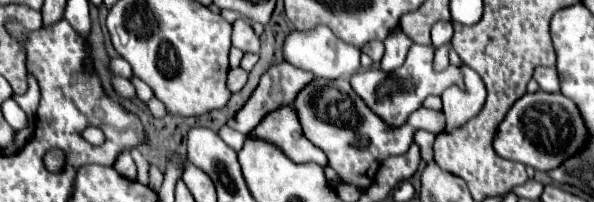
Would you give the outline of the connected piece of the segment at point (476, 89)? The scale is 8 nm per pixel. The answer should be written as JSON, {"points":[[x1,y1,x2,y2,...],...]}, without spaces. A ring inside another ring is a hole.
{"points":[[460,66,462,84,452,84,442,92,442,112,446,114,446,128,460,126,476,116,486,100,482,78,468,66]]}

